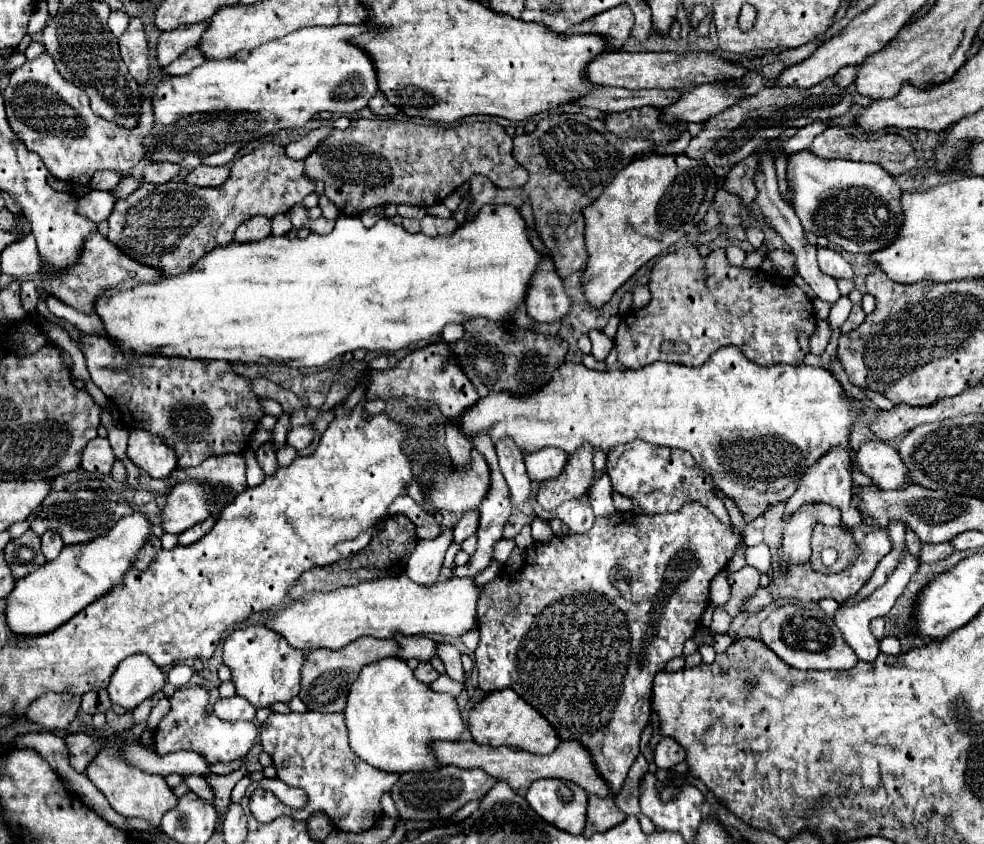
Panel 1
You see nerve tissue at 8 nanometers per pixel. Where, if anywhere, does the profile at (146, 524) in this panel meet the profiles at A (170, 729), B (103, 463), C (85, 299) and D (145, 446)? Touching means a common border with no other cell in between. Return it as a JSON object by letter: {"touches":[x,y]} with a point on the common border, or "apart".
{"A":"apart","B":"apart","C":"apart","D":"apart"}

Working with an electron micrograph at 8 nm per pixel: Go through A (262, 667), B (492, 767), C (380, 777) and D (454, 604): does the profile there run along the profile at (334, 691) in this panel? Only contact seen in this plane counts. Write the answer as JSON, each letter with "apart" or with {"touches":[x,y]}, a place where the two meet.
{"A":{"touches":[301,673]},"B":"apart","C":{"touches":[325,712]},"D":{"touches":[351,643]}}

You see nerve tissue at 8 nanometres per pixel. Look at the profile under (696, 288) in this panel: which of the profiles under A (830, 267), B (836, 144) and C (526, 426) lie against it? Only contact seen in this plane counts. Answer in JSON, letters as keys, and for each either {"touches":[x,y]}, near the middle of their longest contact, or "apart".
{"A":"apart","B":"apart","C":{"touches":[710,357]}}

